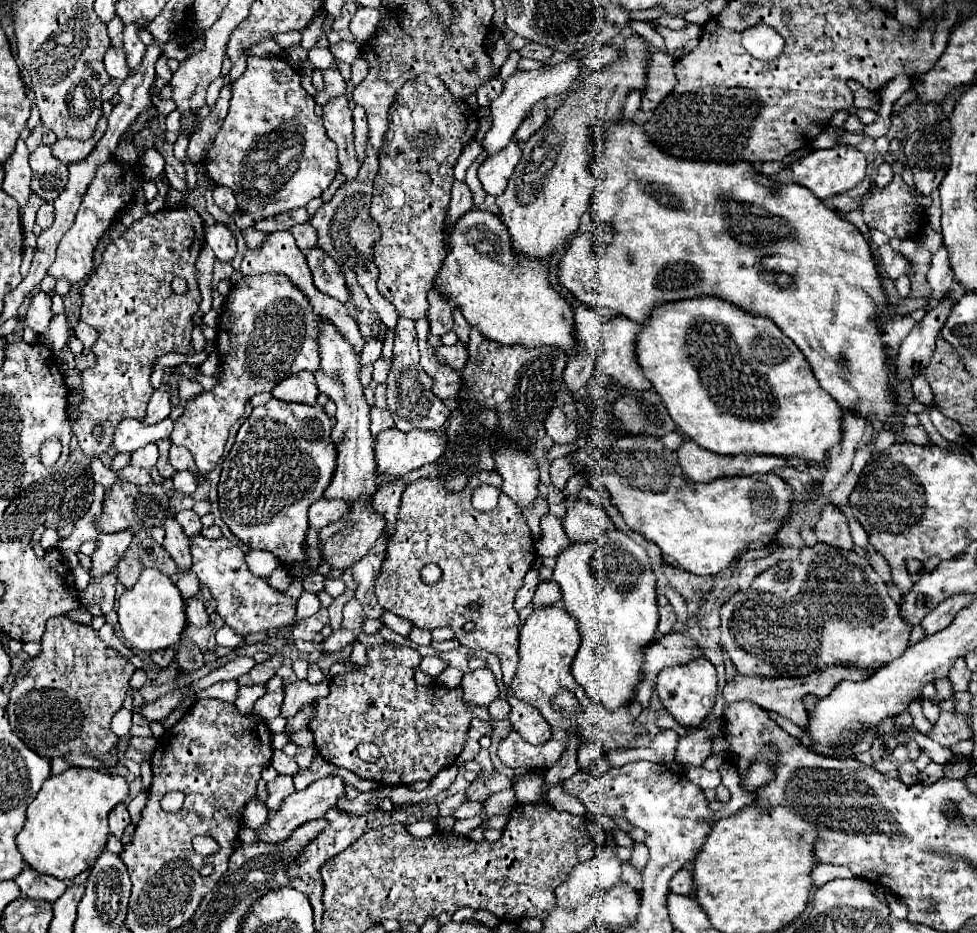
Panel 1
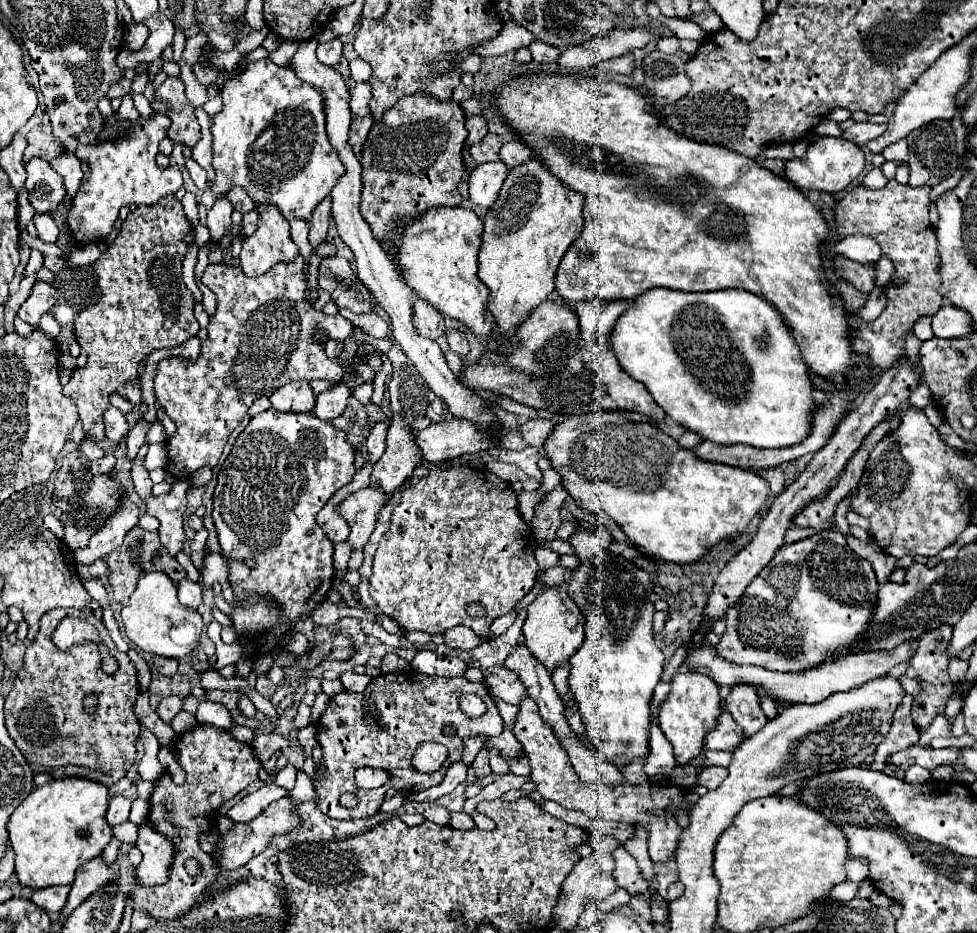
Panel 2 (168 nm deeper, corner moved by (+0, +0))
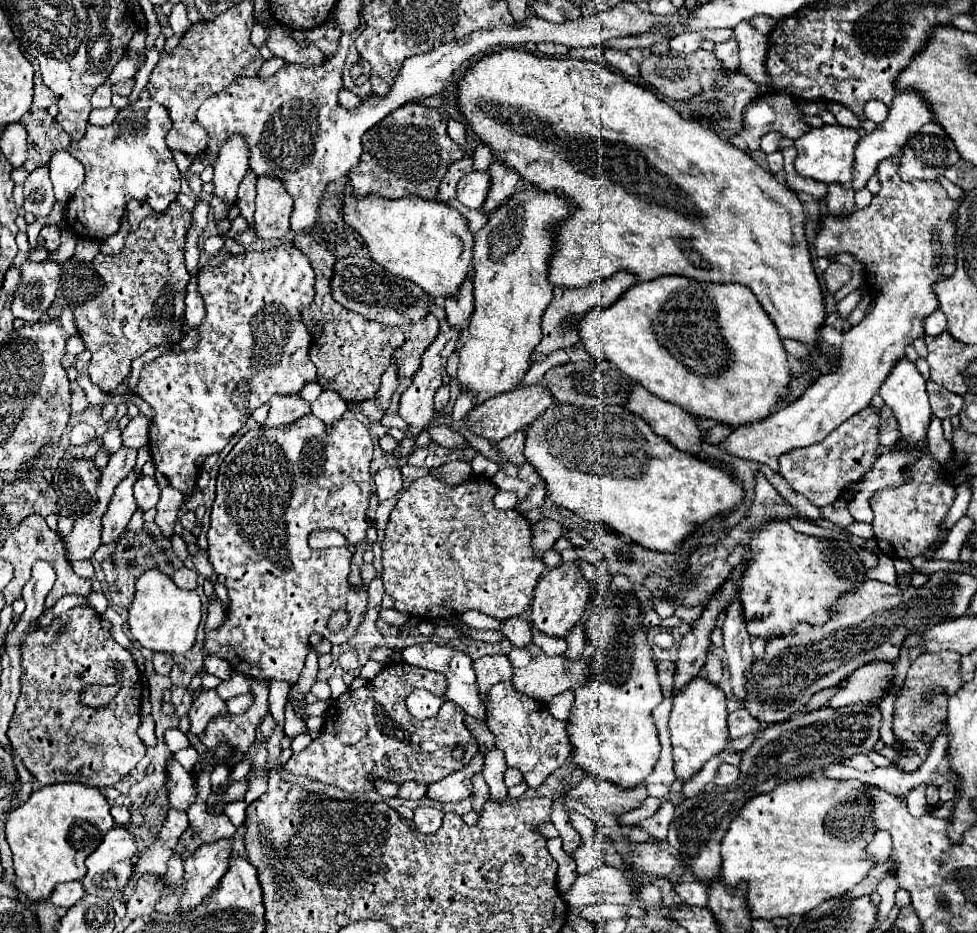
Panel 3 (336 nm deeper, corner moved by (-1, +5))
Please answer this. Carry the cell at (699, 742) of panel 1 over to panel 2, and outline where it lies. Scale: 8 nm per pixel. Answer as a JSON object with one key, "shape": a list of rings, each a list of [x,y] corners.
{"shape":[[[722,709],[716,719],[716,727],[706,733],[704,749],[706,751],[712,751],[712,749],[734,751],[740,745],[740,741],[742,741],[742,729],[732,719],[732,715],[726,709]]]}

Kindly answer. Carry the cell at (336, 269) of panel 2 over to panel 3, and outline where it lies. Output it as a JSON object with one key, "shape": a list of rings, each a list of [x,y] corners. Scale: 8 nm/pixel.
{"shape":[[[347,256],[337,260],[335,276],[331,280],[331,290],[341,306],[385,326],[397,326],[397,328],[407,324],[411,326],[423,320],[433,308],[433,300],[429,294],[425,294],[423,288],[403,278],[395,278],[391,272],[383,270],[383,266],[379,266],[371,258],[361,258],[361,256]]]}

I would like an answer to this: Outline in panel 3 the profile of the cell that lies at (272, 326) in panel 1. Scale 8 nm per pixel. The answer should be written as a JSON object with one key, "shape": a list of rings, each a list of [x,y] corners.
{"shape":[[[281,244],[277,248],[271,248],[271,250],[263,250],[263,252],[245,252],[245,254],[235,254],[235,256],[227,256],[221,264],[217,266],[209,266],[205,264],[199,274],[197,274],[197,292],[201,294],[203,302],[205,302],[205,318],[203,322],[197,326],[197,332],[199,332],[199,342],[191,348],[191,350],[183,350],[179,354],[165,354],[149,364],[143,366],[141,370],[141,376],[139,376],[139,382],[135,386],[135,394],[141,396],[151,408],[153,408],[153,418],[151,418],[151,426],[149,426],[149,450],[151,450],[151,456],[153,456],[153,462],[155,462],[155,468],[167,476],[169,480],[169,486],[179,490],[185,500],[189,500],[193,496],[193,490],[195,490],[195,480],[197,480],[197,474],[201,470],[201,464],[203,460],[209,456],[209,454],[215,454],[215,452],[221,452],[229,440],[243,428],[243,424],[247,422],[247,418],[251,416],[253,410],[257,410],[259,406],[267,404],[275,394],[283,394],[283,396],[291,396],[291,394],[299,394],[301,388],[309,382],[313,382],[317,378],[317,368],[311,364],[311,360],[307,358],[307,348],[309,348],[309,332],[301,320],[301,310],[305,306],[311,304],[313,300],[313,282],[315,282],[315,274],[313,274],[313,268],[311,264],[307,262],[307,258],[293,246],[293,244]]]}

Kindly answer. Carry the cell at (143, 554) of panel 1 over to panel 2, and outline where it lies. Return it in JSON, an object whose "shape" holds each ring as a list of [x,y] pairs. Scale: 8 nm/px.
{"shape":[[[134,527],[122,547],[118,547],[110,557],[106,557],[108,565],[110,565],[110,583],[112,583],[112,589],[114,589],[114,599],[116,601],[126,601],[134,589],[136,589],[136,583],[138,583],[138,577],[142,573],[148,573],[148,571],[162,571],[166,573],[174,583],[180,583],[184,577],[186,577],[186,571],[182,569],[182,565],[162,547],[160,539],[158,539],[158,533],[152,533],[152,531],[146,531],[142,527]]]}

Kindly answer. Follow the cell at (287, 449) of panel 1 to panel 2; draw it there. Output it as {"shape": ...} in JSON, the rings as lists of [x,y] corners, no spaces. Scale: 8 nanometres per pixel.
{"shape":[[[262,411],[250,419],[246,429],[234,441],[232,451],[218,473],[212,511],[222,553],[230,559],[228,579],[234,585],[236,599],[246,599],[252,593],[270,595],[280,605],[284,617],[284,625],[280,629],[248,637],[248,645],[252,649],[258,651],[262,641],[268,641],[272,647],[282,645],[290,631],[290,623],[300,615],[308,615],[326,599],[334,577],[334,545],[316,525],[316,513],[340,487],[352,481],[354,473],[354,447],[346,441],[346,435],[312,413]]]}

